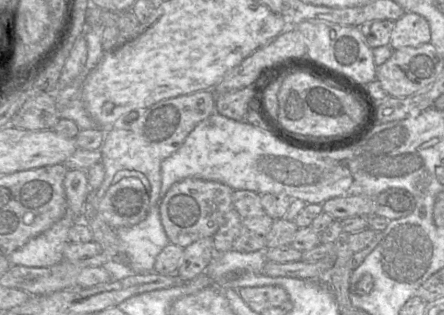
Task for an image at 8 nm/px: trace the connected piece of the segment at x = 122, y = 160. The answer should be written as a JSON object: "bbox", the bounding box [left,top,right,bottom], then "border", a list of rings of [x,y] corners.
{"bbox":[96,90,216,229],"border":[[[212,90],[198,91],[160,101],[146,109],[122,115],[110,128],[102,128],[105,138],[101,148],[101,164],[105,177],[96,192],[97,212],[114,229],[131,227],[142,222],[158,202],[161,190],[161,163],[183,144],[195,126],[215,113],[216,95]]]}

